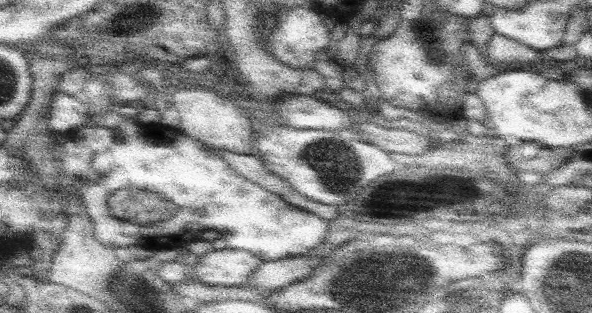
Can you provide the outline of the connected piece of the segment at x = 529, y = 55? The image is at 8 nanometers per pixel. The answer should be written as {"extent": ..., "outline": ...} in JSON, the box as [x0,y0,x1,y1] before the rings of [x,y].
{"extent":[486,32,545,63],"outline":[[[494,32],[487,44],[486,58],[494,63],[536,63],[545,53],[529,45]]]}

